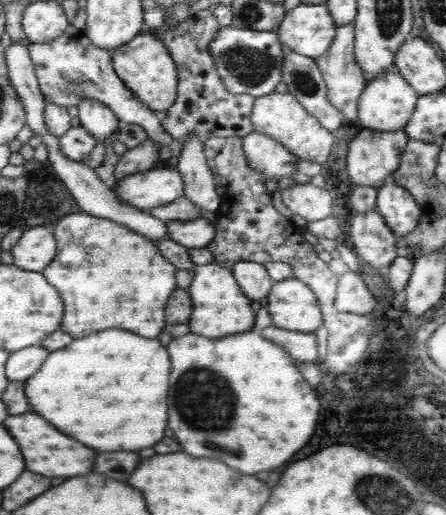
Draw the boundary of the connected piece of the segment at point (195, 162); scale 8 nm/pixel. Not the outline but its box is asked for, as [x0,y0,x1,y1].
[173,135,223,213]

